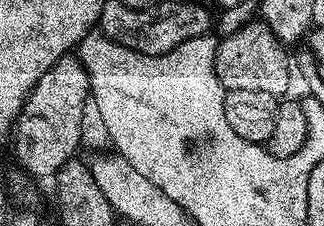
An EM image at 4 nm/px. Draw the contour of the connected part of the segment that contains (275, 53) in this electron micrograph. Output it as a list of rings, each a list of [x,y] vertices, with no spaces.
[[[253,19],[230,37],[218,40],[215,75],[219,75],[219,83],[226,91],[267,91],[267,95],[284,98],[289,89],[289,65],[291,69],[291,57],[285,54],[285,49],[286,46],[270,31],[264,21]]]

